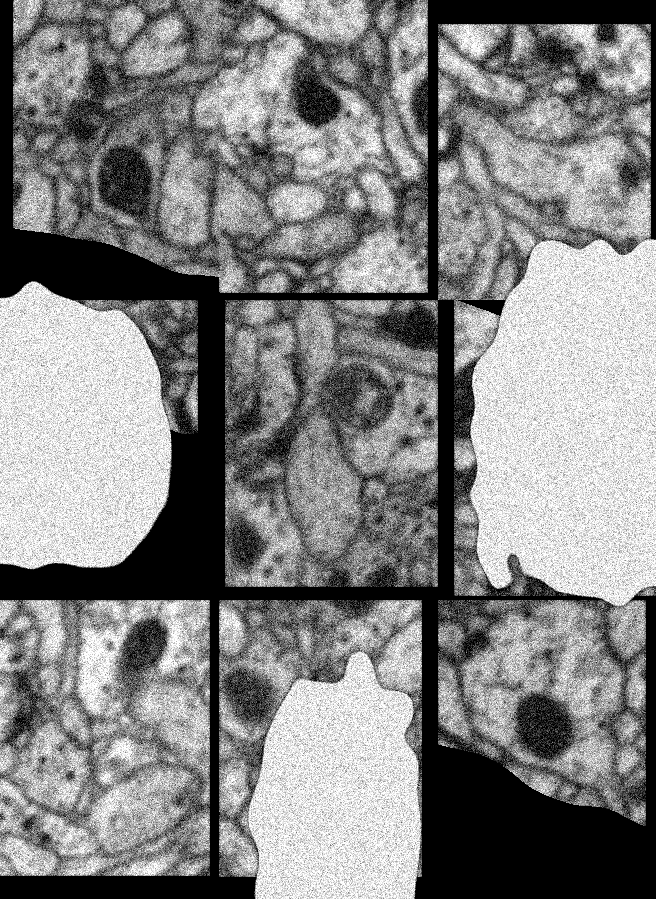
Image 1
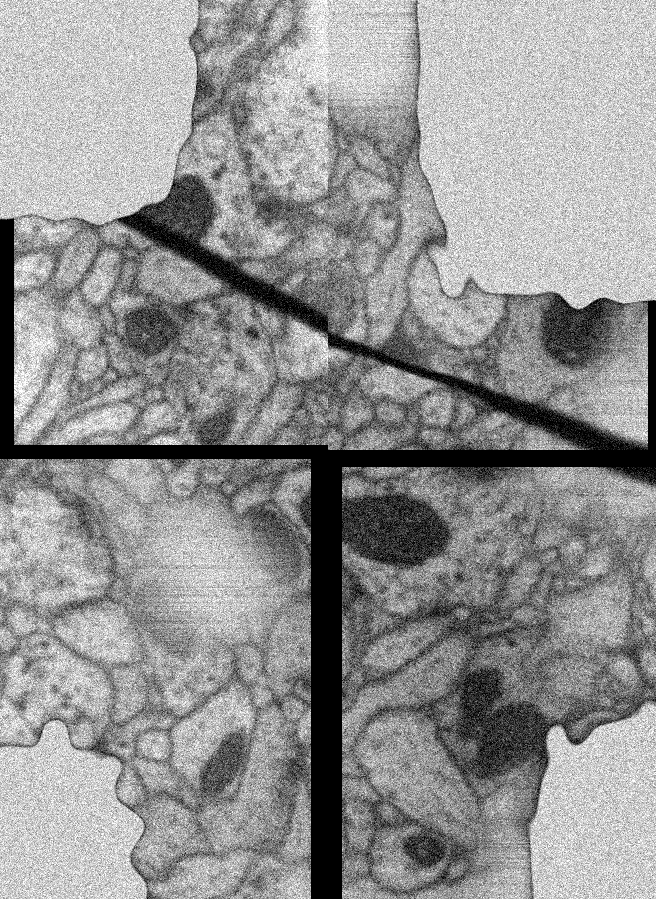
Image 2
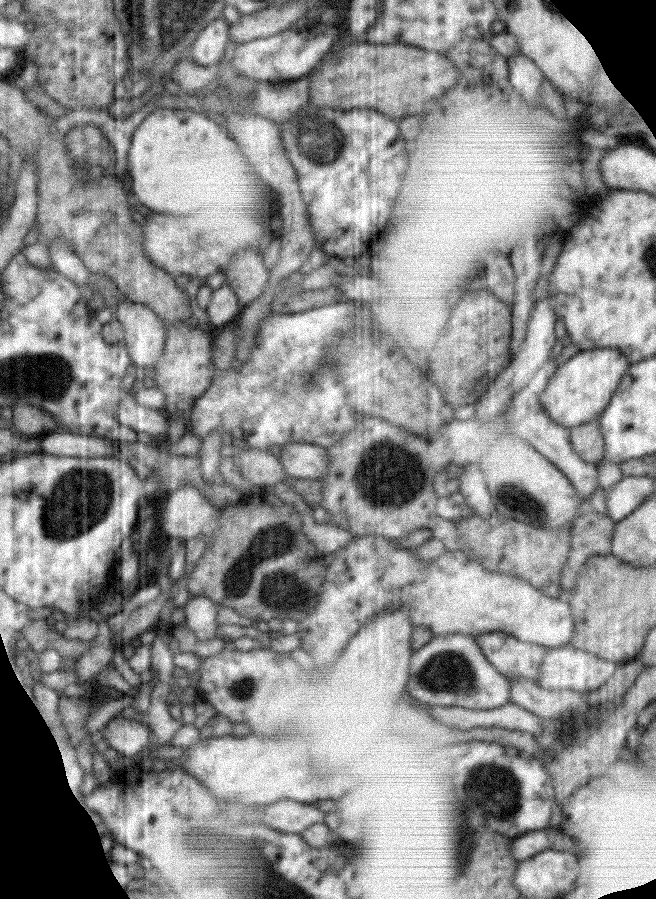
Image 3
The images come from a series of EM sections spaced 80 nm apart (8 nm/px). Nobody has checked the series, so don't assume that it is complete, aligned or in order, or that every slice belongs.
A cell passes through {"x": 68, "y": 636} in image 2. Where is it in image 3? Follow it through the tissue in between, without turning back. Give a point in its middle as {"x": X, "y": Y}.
{"x": 582, "y": 386}

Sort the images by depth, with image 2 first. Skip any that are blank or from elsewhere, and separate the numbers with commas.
2, 1, 3

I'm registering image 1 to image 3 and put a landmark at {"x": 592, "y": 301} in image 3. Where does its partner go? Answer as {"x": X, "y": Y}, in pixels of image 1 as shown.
{"x": 560, "y": 630}

